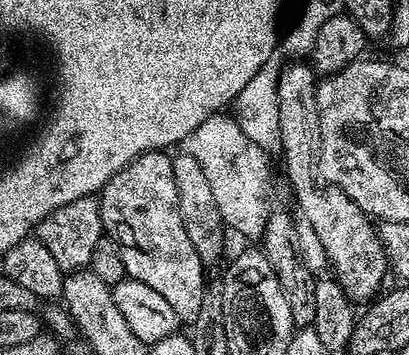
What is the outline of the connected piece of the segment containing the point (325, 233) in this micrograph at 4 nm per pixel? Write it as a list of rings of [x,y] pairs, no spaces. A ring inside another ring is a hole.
[[[308,63],[284,65],[278,79],[278,131],[282,131],[282,158],[292,193],[296,196],[299,216],[314,227],[322,239],[329,264],[344,292],[353,302],[367,302],[381,292],[384,276],[389,276],[388,257],[380,242],[377,226],[337,185],[325,183],[318,176],[318,75]],[[316,173],[317,177],[316,178]],[[372,225],[373,226],[372,226]],[[368,297],[368,298],[367,298]]]

